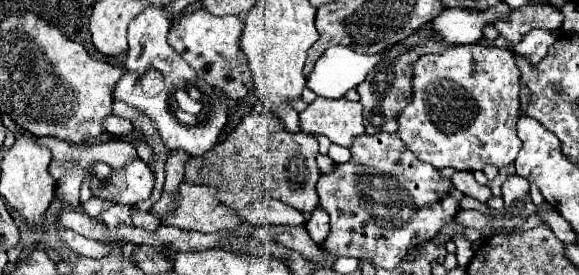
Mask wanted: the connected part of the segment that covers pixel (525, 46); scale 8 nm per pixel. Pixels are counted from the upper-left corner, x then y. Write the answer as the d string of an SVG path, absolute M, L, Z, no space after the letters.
M531 31L527 37L523 37L523 41L519 41L519 45L513 47L513 53L527 57L531 65L537 65L547 55L547 49L555 43L555 39L555 31Z

